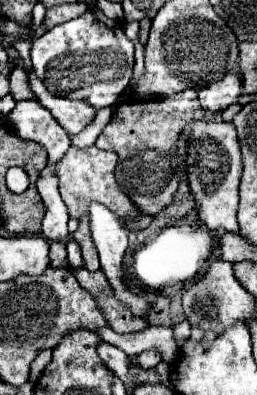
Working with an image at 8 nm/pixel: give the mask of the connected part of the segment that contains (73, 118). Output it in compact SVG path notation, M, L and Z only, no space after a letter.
M31 72L29 74L29 84L33 94L41 100L41 104L53 114L53 118L63 126L63 130L67 130L69 136L79 134L95 116L95 108L91 108L87 102L79 102L79 100L69 100L69 98L61 98L61 96L53 96L47 92L47 88L39 82L39 78Z

